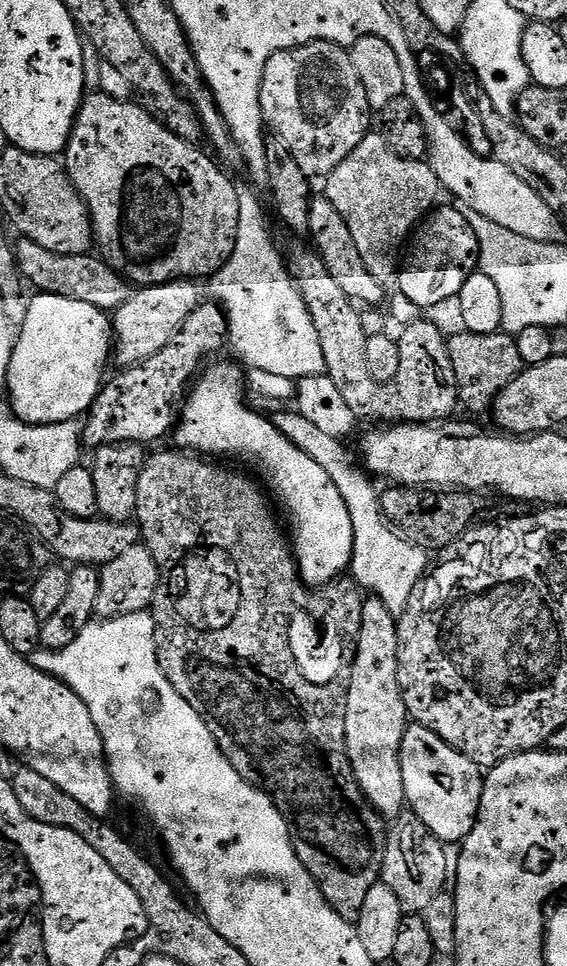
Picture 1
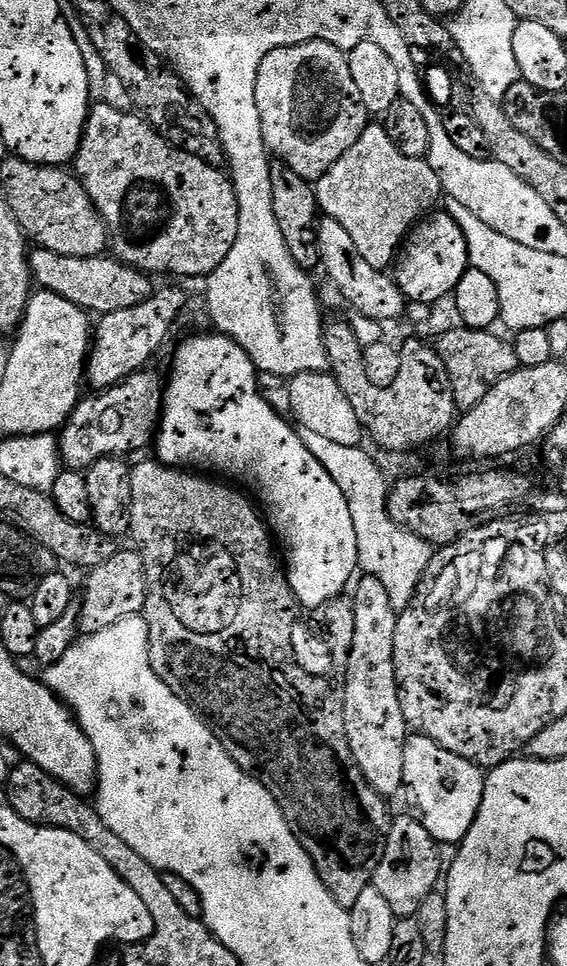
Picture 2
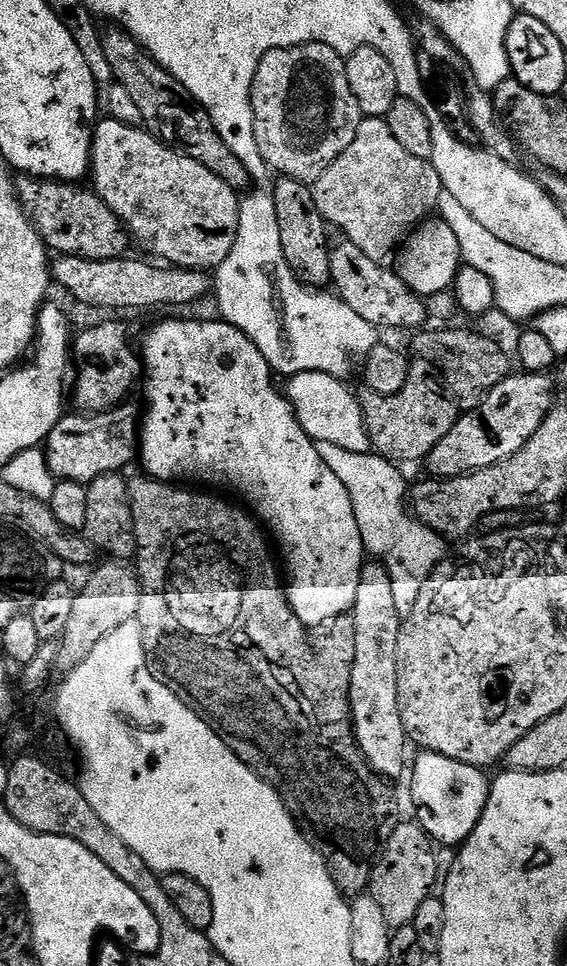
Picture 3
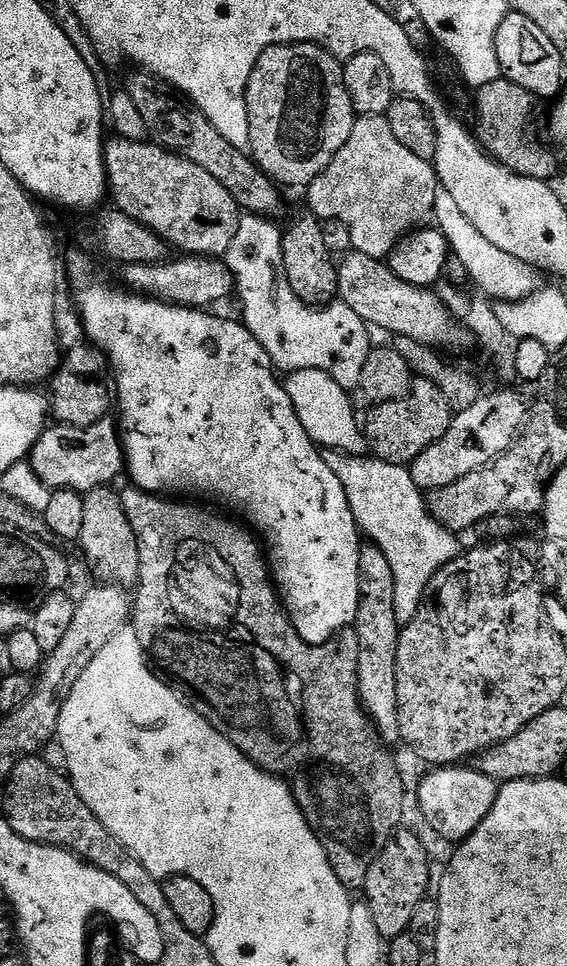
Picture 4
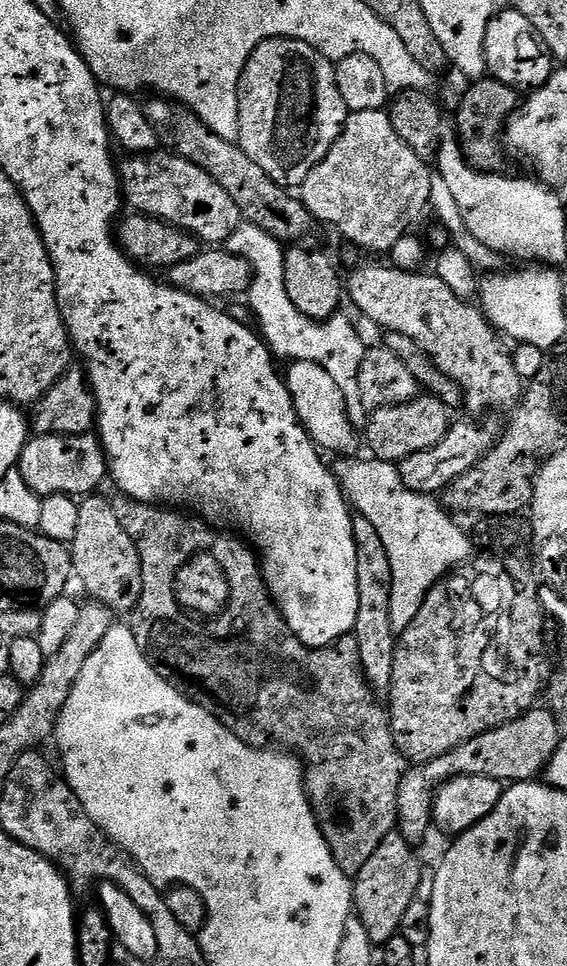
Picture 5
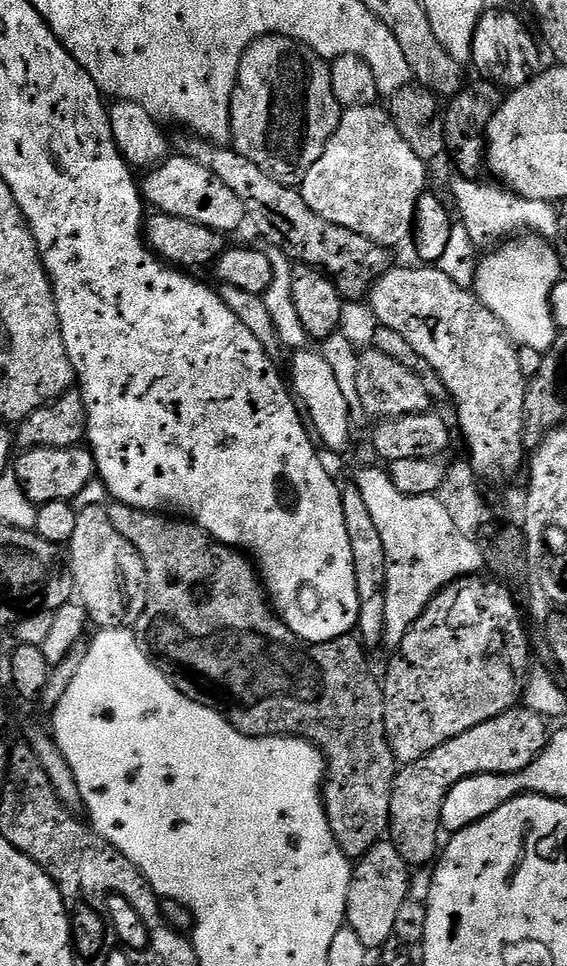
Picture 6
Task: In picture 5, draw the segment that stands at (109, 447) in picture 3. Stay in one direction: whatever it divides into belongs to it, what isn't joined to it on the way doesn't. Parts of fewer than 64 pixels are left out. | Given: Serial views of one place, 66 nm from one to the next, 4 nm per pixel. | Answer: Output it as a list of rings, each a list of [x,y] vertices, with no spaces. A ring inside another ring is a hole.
[[[37,436],[29,439],[20,452],[18,469],[26,486],[38,497],[70,496],[83,498],[91,496],[96,488],[109,475],[108,459],[104,457],[104,450],[99,439],[87,441],[88,452],[79,452],[71,448],[69,441],[62,436]]]

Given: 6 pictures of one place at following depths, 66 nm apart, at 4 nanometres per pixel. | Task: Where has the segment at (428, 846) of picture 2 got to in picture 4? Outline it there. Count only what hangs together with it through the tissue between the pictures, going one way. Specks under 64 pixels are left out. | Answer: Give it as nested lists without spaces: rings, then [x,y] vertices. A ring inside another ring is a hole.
[[[397,830],[388,840],[388,845],[378,854],[374,866],[370,866],[370,874],[366,874],[366,882],[362,889],[363,899],[370,906],[370,914],[374,918],[374,926],[378,926],[378,934],[384,936],[385,941],[392,941],[395,936],[403,936],[410,926],[410,918],[414,918],[414,910],[418,907],[418,902],[426,899],[424,892],[428,888],[428,879],[432,872],[428,869],[428,852],[424,849],[424,844],[412,832]]]

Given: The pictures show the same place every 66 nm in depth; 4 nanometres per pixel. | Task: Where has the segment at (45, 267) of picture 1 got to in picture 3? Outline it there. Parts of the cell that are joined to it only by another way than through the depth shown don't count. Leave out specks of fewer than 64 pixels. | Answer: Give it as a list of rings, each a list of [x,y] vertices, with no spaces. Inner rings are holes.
[[[60,256],[50,264],[50,276],[76,300],[96,308],[156,308],[159,304],[192,304],[210,292],[207,271],[175,266],[157,266],[144,260],[87,260]],[[152,263],[152,264],[147,264]],[[160,267],[160,268],[155,268]]]

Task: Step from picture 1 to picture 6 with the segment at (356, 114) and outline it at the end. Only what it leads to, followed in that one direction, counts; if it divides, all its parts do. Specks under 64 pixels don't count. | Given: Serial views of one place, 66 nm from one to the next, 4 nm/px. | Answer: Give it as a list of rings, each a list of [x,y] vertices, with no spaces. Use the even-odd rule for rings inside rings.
[[[263,36],[240,57],[230,110],[230,144],[274,182],[288,188],[299,186],[310,166],[322,158],[341,115],[338,98],[334,98],[331,67],[295,40]]]

